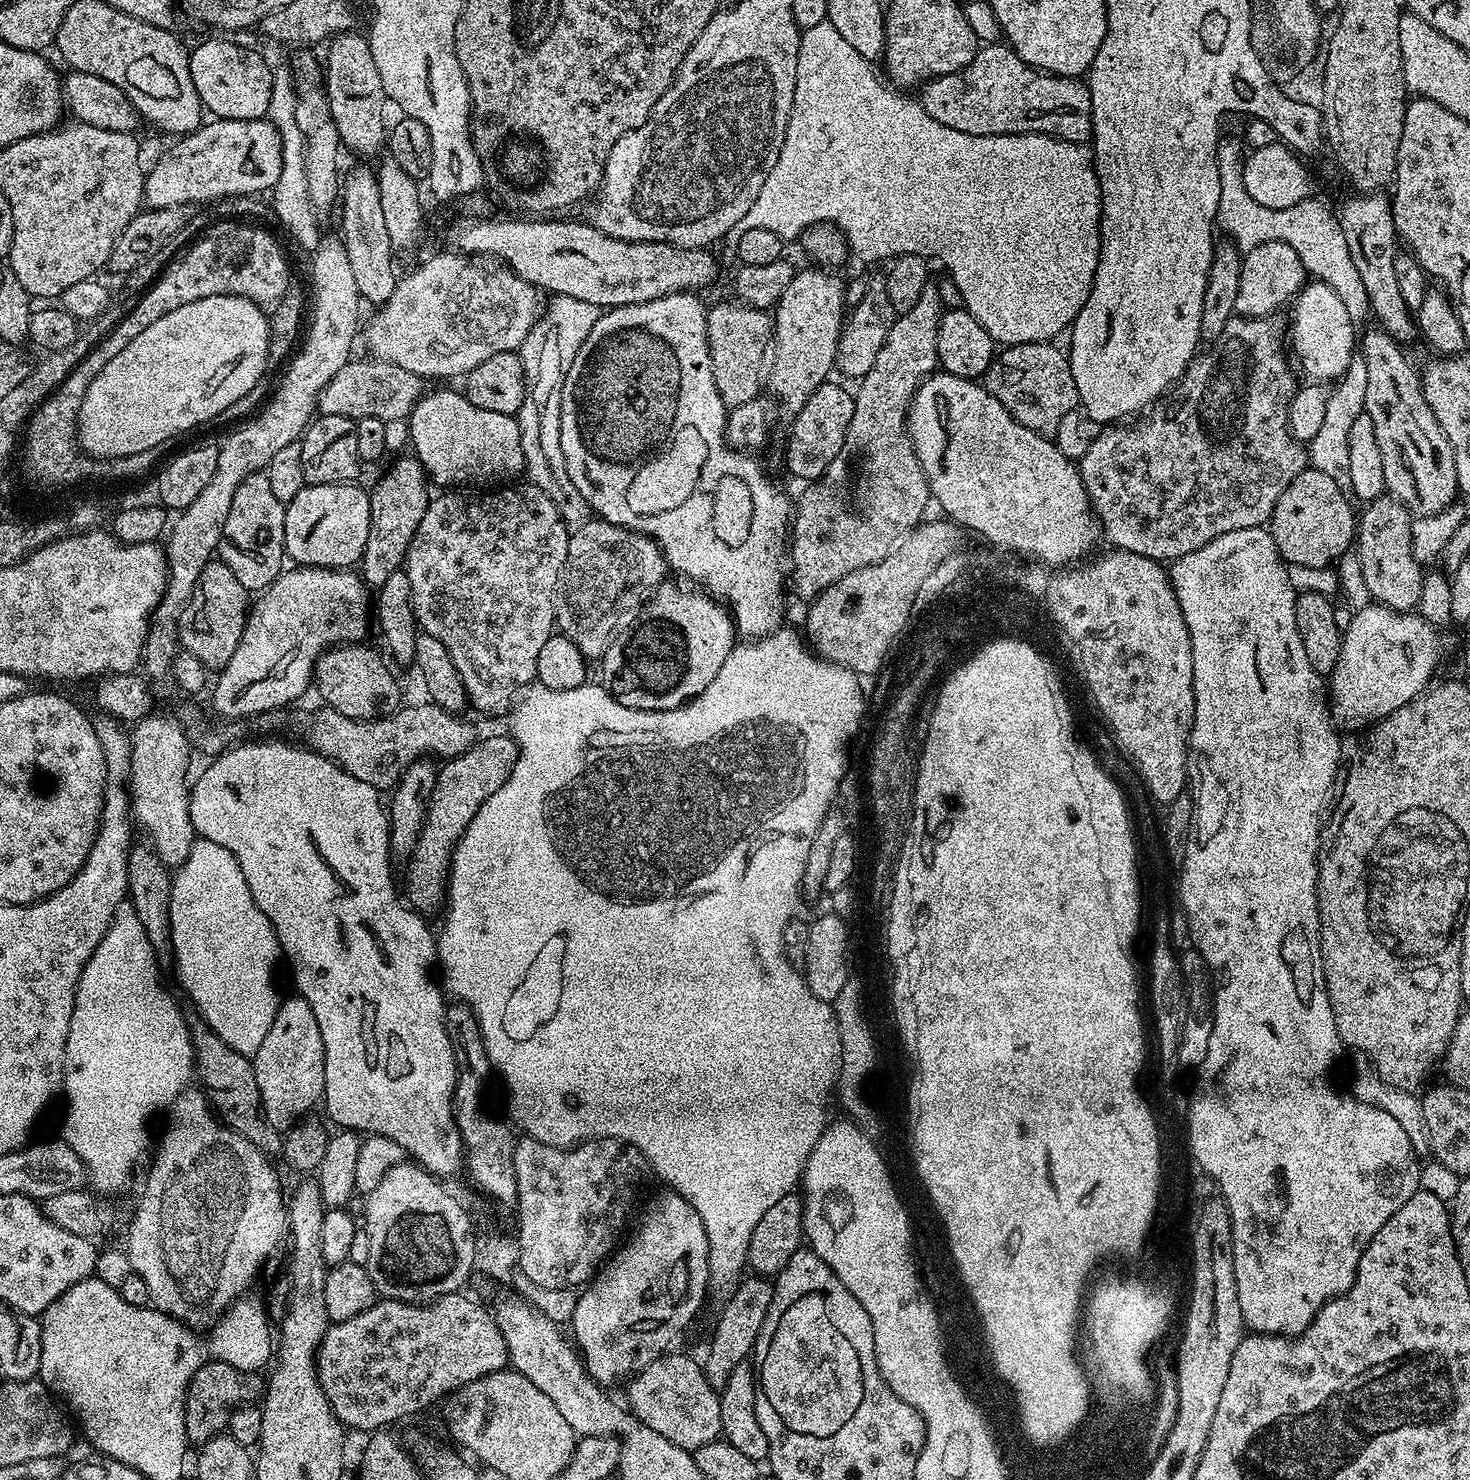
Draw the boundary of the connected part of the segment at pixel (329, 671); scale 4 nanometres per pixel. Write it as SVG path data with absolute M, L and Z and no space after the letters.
M364 642L341 644L323 652L316 660L314 688L320 691L324 699L321 701L327 707L338 710L338 714L354 716L358 720L378 720L401 707L402 700L400 688L388 669L389 661L366 645Z

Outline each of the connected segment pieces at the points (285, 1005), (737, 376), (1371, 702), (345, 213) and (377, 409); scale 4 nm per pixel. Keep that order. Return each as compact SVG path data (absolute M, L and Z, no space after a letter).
M292 994L289 1000L281 999L279 1001L276 1017L270 1026L270 1030L266 1034L266 1038L262 1038L262 1046L258 1046L258 1050L251 1057L252 1069L254 1070L254 1078L258 1082L258 1094L260 1095L260 1111L264 1113L266 1119L270 1122L270 1126L274 1126L277 1130L287 1130L296 1123L297 1120L303 1120L305 1116L313 1111L312 1108L321 1103L324 1094L324 1047L322 1046L322 1030L318 1030L318 1021L314 1019L314 1010L310 1010L310 1002L306 1002L303 996Z
M739 302L731 303L716 304L713 308L711 305L707 309L710 366L716 376L716 389L720 391L724 407L728 410L761 395L762 373L766 368L774 331L773 317L765 309L751 308Z
M1375 602L1353 611L1350 626L1341 635L1338 662L1330 677L1330 711L1337 729L1363 730L1369 724L1376 724L1394 714L1394 710L1406 706L1406 702L1419 696L1433 683L1432 675L1440 664L1440 636L1436 628L1433 621L1423 620L1415 611L1384 608Z
M371 167L347 169L342 180L338 213L340 212L340 230L350 258L350 270L354 273L354 282L358 285L361 301L368 300L373 306L385 304L394 294L398 271L392 265L394 253L390 246L390 233L386 231L386 222L382 215L382 197L378 194L376 173Z
M357 358L349 359L346 366L342 366L342 370L338 370L338 374L334 374L334 378L330 378L330 382L320 392L320 402L318 405L318 412L321 416L344 416L350 421L361 420L362 418L378 418L379 420L407 420L408 415L414 410L414 406L419 402L421 396L425 395L426 384L425 377L418 374L410 374L410 370L402 370L402 366L394 366L394 362L386 362L385 360L378 360L375 358L367 358L368 360L356 360Z

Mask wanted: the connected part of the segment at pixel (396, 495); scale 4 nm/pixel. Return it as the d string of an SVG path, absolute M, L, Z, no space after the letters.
M404 454L393 460L396 461L393 462L392 469L377 482L376 489L373 487L370 492L372 498L370 502L370 538L366 538L366 550L363 552L360 572L364 582L372 588L379 588L386 582L390 574L399 571L405 563L408 547L418 530L418 522L422 522L422 514L426 514L430 499L430 493L428 493L430 481L424 475L424 468L415 455Z

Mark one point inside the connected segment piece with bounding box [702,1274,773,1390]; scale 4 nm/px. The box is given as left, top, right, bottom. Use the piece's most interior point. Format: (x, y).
(737, 1328)

